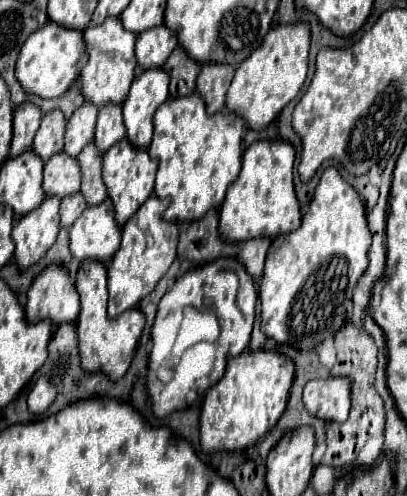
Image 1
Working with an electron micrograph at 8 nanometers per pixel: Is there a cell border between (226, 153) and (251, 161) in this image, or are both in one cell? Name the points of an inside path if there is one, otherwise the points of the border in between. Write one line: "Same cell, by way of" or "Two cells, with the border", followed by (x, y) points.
Two cells, with the border (219, 209), (224, 203), (229, 185), (233, 184), (234, 180), (237, 180), (240, 173), (244, 148)

